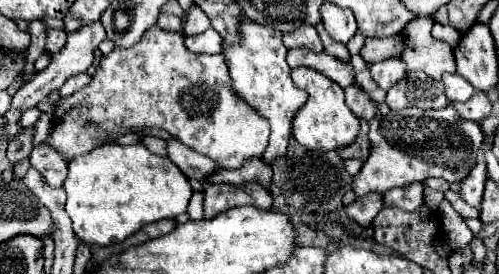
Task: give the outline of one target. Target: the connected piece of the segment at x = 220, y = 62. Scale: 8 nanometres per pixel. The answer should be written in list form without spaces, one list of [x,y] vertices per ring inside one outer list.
[[[152,26],[148,28],[148,38],[142,38],[130,48],[114,48],[108,56],[104,56],[92,76],[92,82],[56,104],[52,130],[44,144],[60,152],[64,160],[70,162],[74,156],[82,156],[94,148],[116,142],[118,136],[128,134],[134,128],[154,126],[168,130],[188,148],[212,158],[226,170],[240,168],[244,160],[262,156],[270,134],[266,118],[258,116],[250,106],[242,102],[238,104],[230,88],[230,76],[222,54],[194,54],[184,46],[182,34],[170,34]]]

